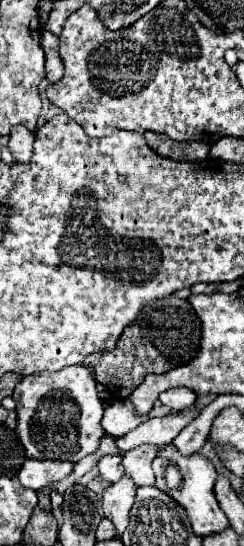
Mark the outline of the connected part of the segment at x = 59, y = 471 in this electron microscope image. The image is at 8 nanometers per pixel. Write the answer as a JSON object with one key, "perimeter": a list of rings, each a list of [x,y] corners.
{"perimeter":[[[26,460],[20,468],[18,480],[32,490],[40,490],[46,486],[54,486],[62,478],[66,478],[74,470],[74,462],[70,460]]]}

